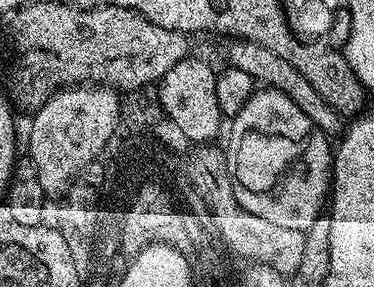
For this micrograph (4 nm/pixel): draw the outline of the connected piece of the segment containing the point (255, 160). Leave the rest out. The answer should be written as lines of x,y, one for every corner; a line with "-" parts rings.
270,88
256,89
245,108
233,115
232,122
235,123
231,126
231,139
225,145
225,155
228,173
239,187
241,208
253,212
253,216
261,216
261,220
269,220
269,224
277,224
277,228
301,231
313,228
313,220
320,218
328,205
333,185
332,139
321,133
285,92

